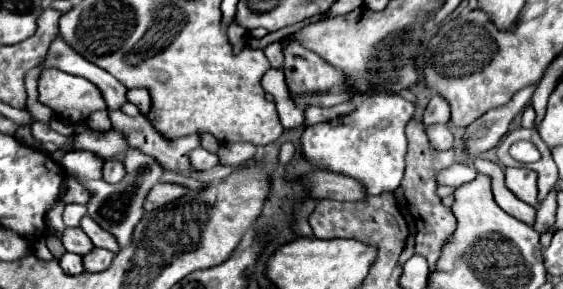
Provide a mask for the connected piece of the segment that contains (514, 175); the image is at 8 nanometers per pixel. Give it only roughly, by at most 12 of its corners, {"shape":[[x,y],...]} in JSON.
{"shape":[[505,168],[507,188],[537,206],[537,176],[529,168]]}

